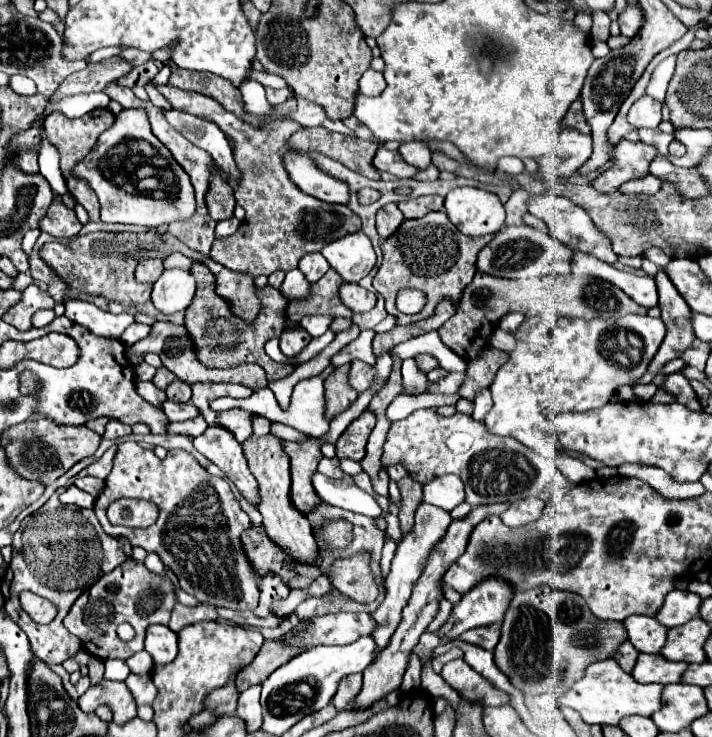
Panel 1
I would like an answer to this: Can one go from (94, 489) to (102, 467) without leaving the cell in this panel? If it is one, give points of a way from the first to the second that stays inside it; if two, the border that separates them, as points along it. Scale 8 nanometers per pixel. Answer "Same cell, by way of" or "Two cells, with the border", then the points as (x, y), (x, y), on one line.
Two cells, with the border (77, 477), (91, 476), (93, 478), (99, 478), (100, 480), (103, 480), (103, 482), (105, 482)

